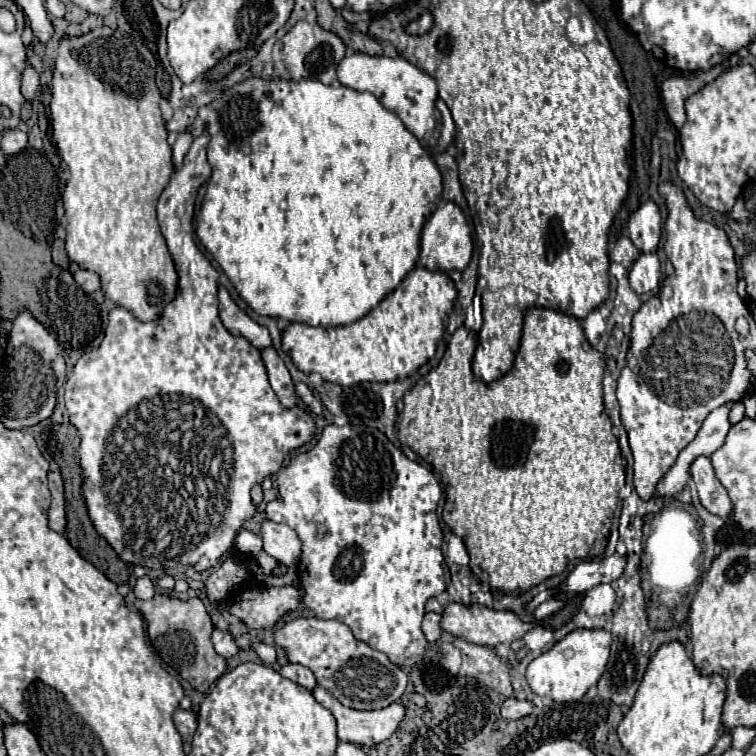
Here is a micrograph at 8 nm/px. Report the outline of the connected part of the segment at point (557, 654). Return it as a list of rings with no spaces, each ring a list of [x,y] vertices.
[[[577,629],[563,641],[555,643],[553,649],[533,659],[527,667],[527,683],[535,695],[551,697],[557,703],[579,701],[589,687],[597,685],[609,660],[611,633],[605,629]]]

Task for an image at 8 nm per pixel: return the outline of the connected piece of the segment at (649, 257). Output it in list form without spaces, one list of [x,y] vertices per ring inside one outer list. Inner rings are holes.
[[[641,253],[641,257],[633,263],[629,271],[629,281],[631,281],[631,289],[637,295],[655,293],[661,281],[659,257],[655,253]]]

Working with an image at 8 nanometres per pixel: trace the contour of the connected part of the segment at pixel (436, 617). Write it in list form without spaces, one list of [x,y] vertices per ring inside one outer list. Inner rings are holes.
[[[425,613],[425,617],[423,617],[423,633],[425,633],[425,639],[429,643],[435,643],[441,635],[439,621],[441,621],[439,613]]]

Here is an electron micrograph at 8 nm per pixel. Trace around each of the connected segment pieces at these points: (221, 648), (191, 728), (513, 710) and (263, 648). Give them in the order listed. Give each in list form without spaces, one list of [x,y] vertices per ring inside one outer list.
[[[221,629],[213,631],[213,647],[221,657],[227,657],[227,659],[235,657],[239,653],[239,647],[237,647],[235,639],[231,637],[231,633],[229,631],[221,631]]]
[[[179,709],[179,711],[173,715],[173,719],[175,719],[175,727],[177,727],[177,731],[181,733],[183,741],[185,741],[185,743],[191,741],[191,739],[193,739],[193,733],[195,733],[195,729],[197,729],[197,717],[195,717],[195,713],[193,713],[193,711],[183,711],[183,709]]]
[[[509,697],[503,701],[501,705],[501,715],[509,721],[517,721],[517,719],[523,719],[527,715],[533,713],[533,703],[531,701],[525,701],[525,699],[515,699],[515,697]]]
[[[255,643],[255,653],[259,655],[259,659],[265,663],[265,665],[273,665],[275,663],[275,647],[271,645],[265,645],[265,643]]]

